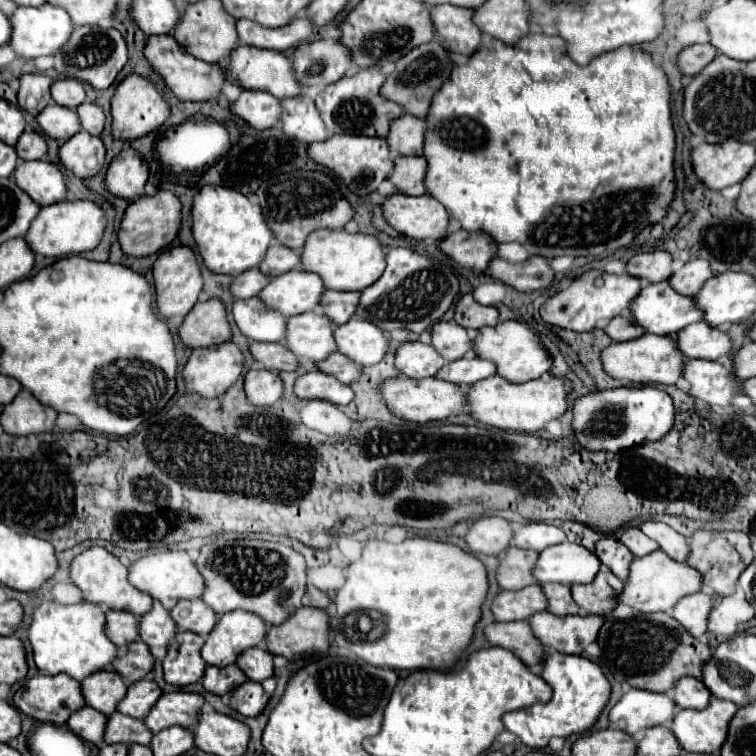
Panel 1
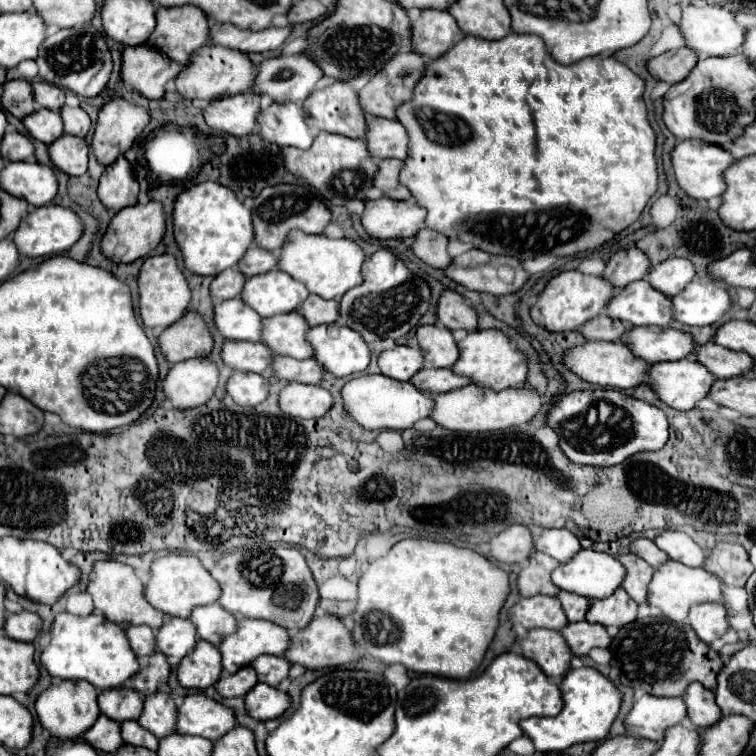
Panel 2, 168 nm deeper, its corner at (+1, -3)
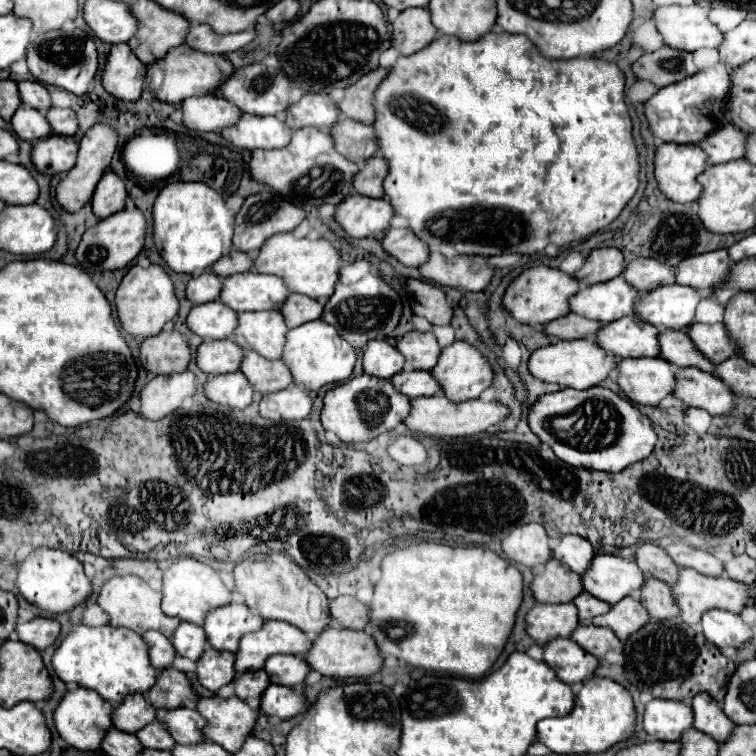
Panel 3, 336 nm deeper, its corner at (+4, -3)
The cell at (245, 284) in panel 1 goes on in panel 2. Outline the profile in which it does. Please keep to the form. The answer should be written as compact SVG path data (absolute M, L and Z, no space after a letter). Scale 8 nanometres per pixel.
M229 268L229 272L221 272L221 276L215 276L215 280L211 282L211 294L215 300L239 298L245 282L247 276L241 274L239 268Z

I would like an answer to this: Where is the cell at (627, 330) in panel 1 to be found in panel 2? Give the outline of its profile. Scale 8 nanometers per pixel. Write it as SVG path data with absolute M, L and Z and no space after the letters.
M601 314L601 316L597 316L597 320L589 320L589 324L585 324L585 328L581 328L581 334L587 340L619 342L629 330L631 330L631 324L625 324L621 320L609 318L607 314Z

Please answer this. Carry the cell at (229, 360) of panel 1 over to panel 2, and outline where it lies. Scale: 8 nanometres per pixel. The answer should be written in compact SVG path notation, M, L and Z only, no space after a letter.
M193 358L173 364L163 390L175 408L197 408L211 400L219 382L219 368L211 358Z

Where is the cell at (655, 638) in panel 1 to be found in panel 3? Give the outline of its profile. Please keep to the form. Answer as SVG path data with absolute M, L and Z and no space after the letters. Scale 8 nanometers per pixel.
M680 620L646 624L646 628L638 630L634 636L630 636L630 640L624 642L624 656L626 674L632 684L636 684L640 690L648 688L656 698L670 700L692 700L696 694L708 692L714 700L722 702L726 696L726 682L736 670L734 662L728 660L712 642L708 642L702 632Z

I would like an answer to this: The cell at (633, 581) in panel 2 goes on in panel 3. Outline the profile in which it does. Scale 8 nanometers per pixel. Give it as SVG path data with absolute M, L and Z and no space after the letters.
M652 576L646 578L646 584L642 586L638 600L644 604L644 608L654 620L668 620L668 618L680 616L678 604L672 596L670 586Z

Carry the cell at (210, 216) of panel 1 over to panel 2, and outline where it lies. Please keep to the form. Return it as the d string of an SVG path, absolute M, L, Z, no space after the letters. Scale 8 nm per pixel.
M217 182L197 184L177 196L173 228L185 266L199 276L217 276L223 270L237 266L249 246L255 242L251 210L239 202L231 188L225 188Z

